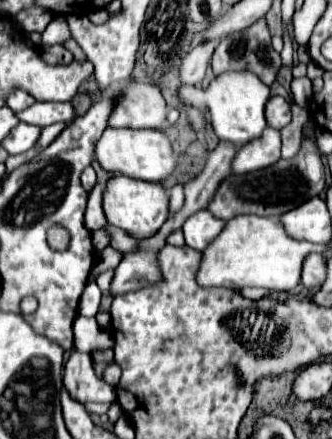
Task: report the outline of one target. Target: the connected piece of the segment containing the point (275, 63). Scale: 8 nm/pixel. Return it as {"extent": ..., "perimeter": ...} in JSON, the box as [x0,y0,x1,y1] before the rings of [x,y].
{"extent":[213,20,281,86],"perimeter":[[[265,20],[255,22],[253,28],[247,28],[243,32],[229,34],[215,48],[215,54],[213,54],[213,74],[219,76],[219,74],[231,72],[231,70],[249,70],[249,72],[257,74],[261,78],[261,82],[265,82],[267,86],[271,86],[277,80],[279,70],[281,70],[281,56],[271,46],[271,34],[267,30]]]}

